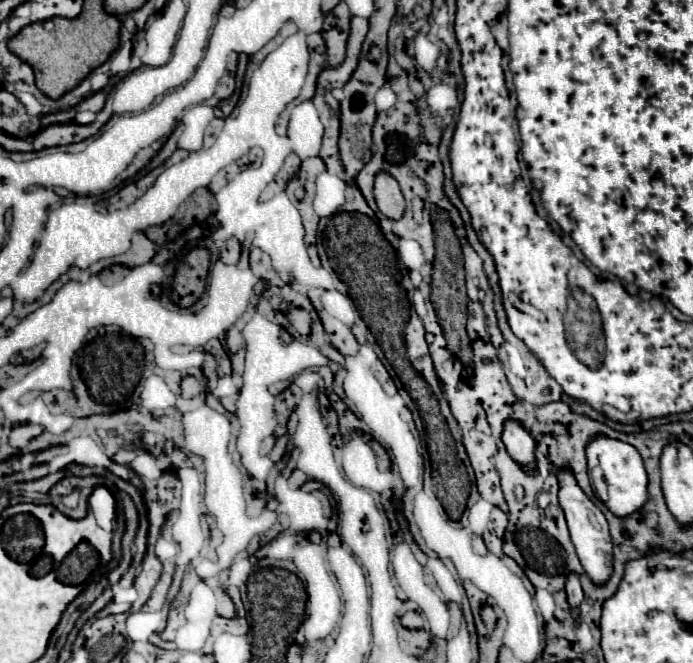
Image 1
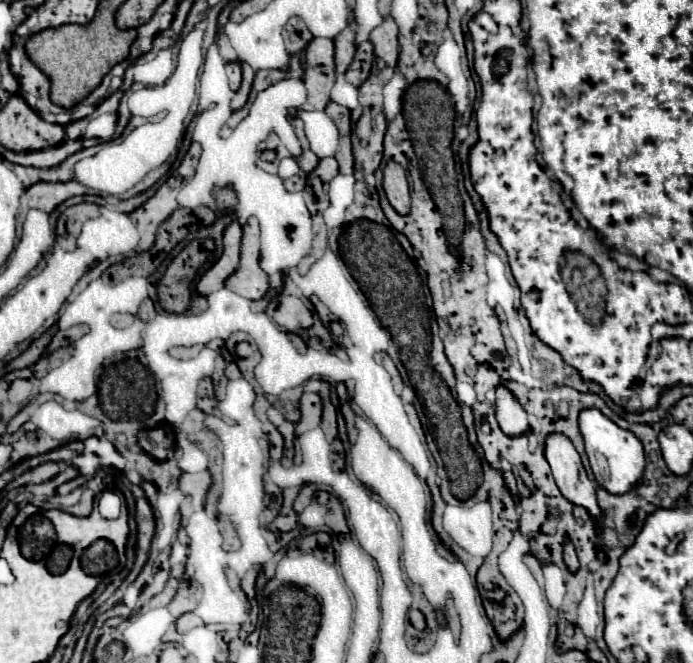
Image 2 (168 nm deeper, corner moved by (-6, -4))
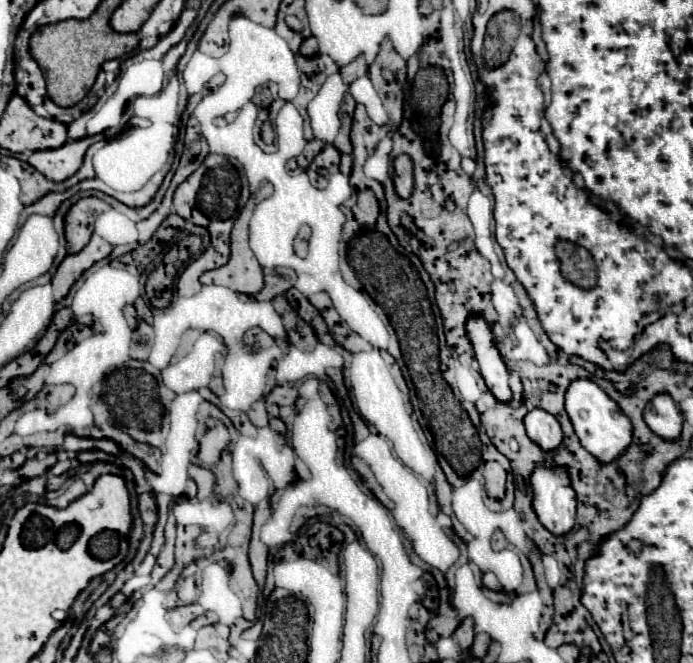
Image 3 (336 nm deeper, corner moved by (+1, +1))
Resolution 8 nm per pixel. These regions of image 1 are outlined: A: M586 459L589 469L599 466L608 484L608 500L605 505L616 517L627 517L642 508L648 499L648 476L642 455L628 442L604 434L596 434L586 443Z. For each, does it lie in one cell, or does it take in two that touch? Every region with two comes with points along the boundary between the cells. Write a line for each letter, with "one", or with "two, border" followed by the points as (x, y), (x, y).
A: one

